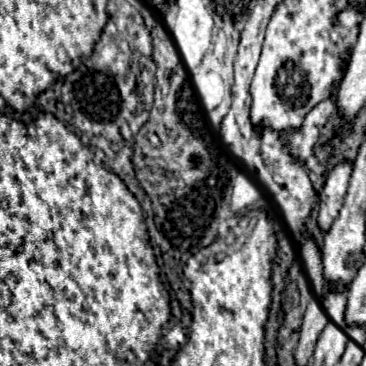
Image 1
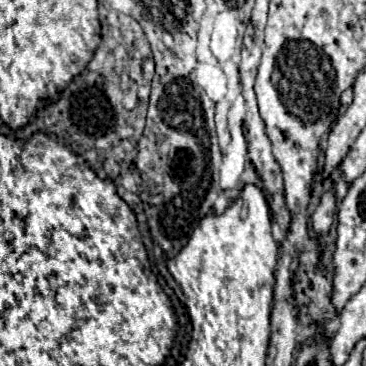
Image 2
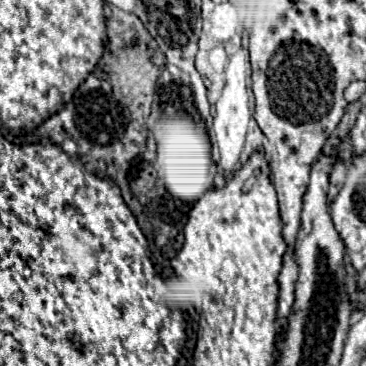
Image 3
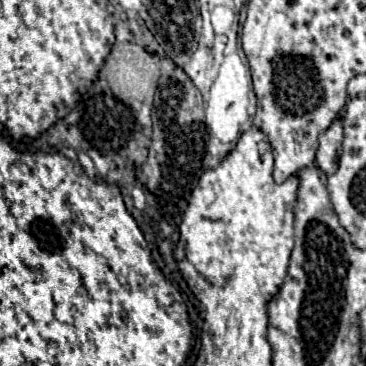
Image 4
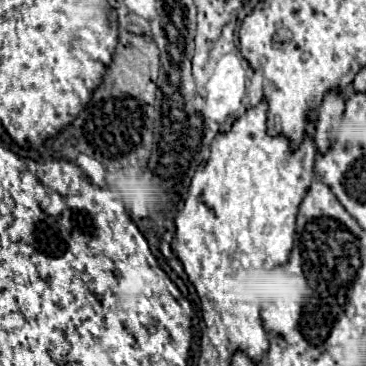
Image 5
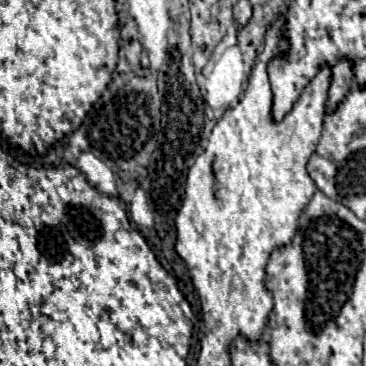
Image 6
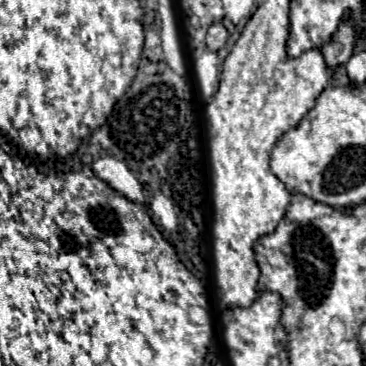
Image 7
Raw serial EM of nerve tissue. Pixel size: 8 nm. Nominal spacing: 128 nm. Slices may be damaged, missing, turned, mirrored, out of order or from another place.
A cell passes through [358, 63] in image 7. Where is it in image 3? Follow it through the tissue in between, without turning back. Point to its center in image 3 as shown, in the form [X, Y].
[357, 89]

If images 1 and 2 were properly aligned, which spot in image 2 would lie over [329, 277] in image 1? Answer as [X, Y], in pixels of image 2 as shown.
[340, 269]

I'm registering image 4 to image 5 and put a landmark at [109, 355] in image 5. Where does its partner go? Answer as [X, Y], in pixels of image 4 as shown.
[109, 355]

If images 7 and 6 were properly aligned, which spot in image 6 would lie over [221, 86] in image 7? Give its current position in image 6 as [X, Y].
[243, 83]

